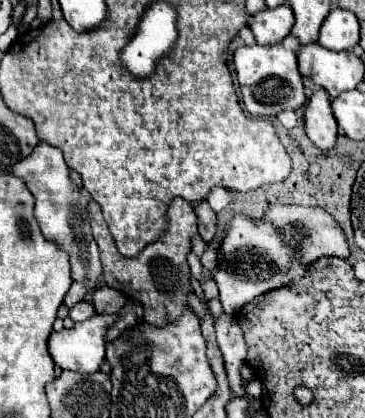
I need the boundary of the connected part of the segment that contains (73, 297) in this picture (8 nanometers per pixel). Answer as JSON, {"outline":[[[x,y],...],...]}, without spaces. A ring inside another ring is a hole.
{"outline":[[[74,281],[72,287],[70,287],[70,291],[68,291],[66,297],[64,297],[64,303],[66,303],[68,307],[72,307],[76,301],[84,299],[86,295],[88,295],[88,285],[86,285],[86,283],[80,283],[80,281]]]}

